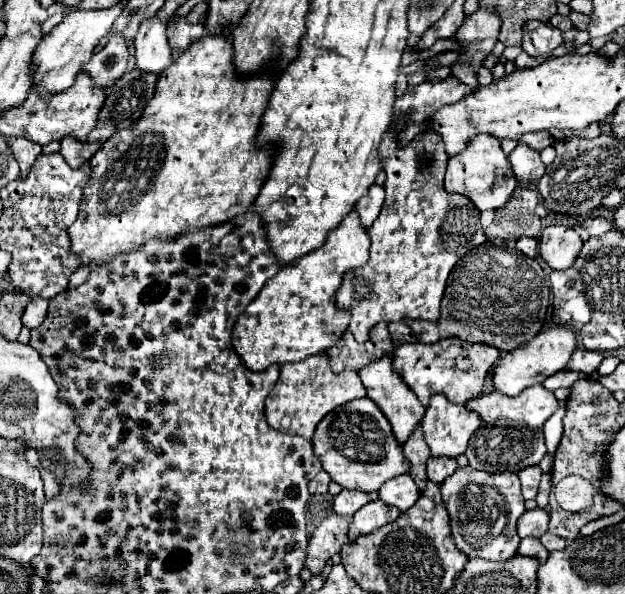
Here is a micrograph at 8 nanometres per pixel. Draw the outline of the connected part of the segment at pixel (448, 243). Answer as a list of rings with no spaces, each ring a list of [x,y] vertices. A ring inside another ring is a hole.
[[[387,132],[379,146],[379,160],[385,172],[385,204],[373,226],[367,230],[371,238],[371,258],[365,266],[351,272],[349,280],[343,280],[337,290],[337,308],[347,310],[351,314],[351,322],[347,330],[353,334],[357,342],[369,340],[369,332],[379,322],[399,322],[403,318],[409,320],[427,320],[437,322],[439,304],[443,298],[443,290],[449,278],[449,272],[469,250],[481,246],[487,238],[479,224],[479,212],[465,200],[465,196],[449,194],[443,188],[443,174],[447,166],[447,156],[441,140],[437,136],[417,136],[411,144],[397,144],[397,132]],[[431,154],[433,160],[427,168],[421,168],[419,156]]]

